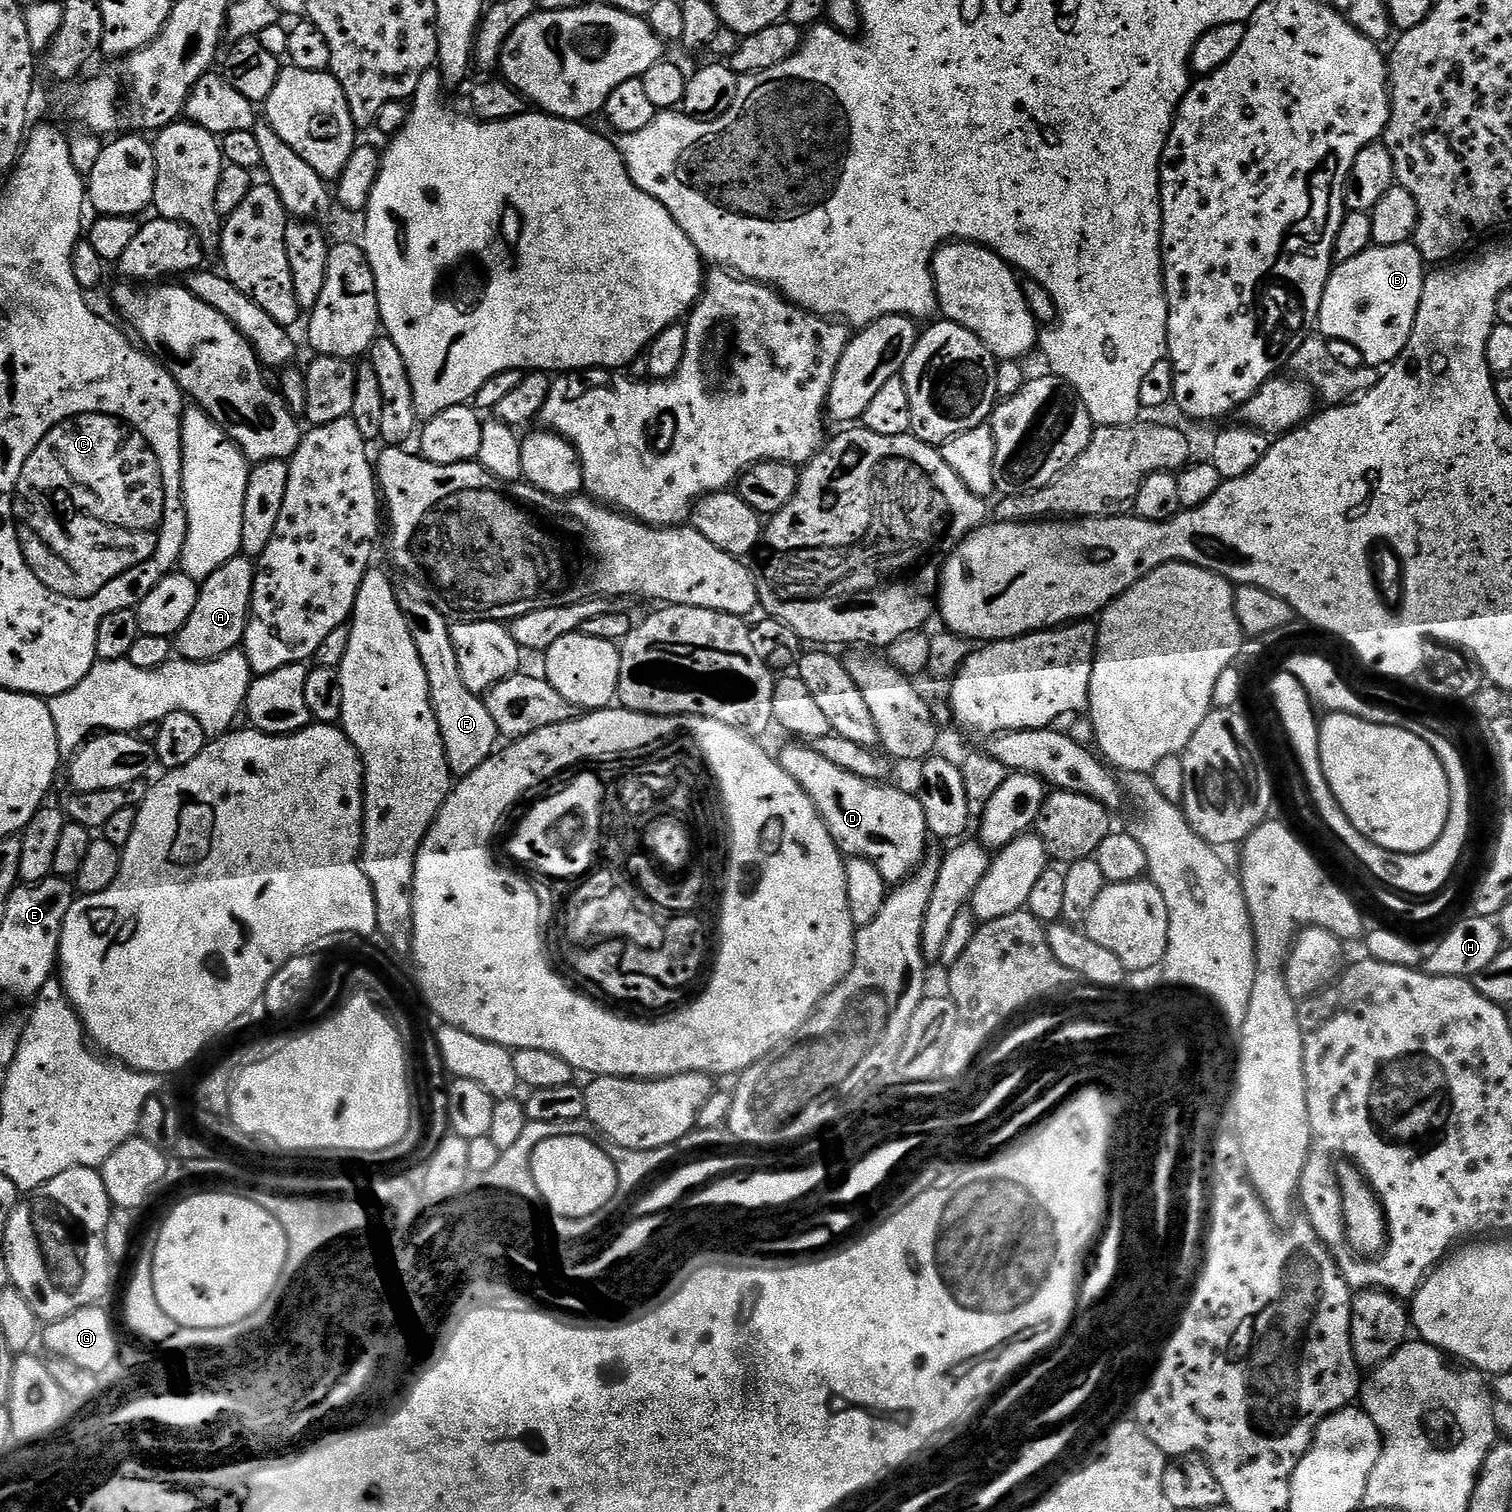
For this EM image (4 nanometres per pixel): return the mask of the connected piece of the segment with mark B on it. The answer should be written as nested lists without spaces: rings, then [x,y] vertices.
[[[1415,243],[1368,248],[1358,258],[1350,258],[1350,262],[1335,265],[1329,271],[1328,281],[1320,294],[1320,315],[1318,328],[1329,341],[1341,340],[1349,344],[1363,363],[1368,366],[1387,366],[1398,359],[1410,334],[1414,330],[1414,318],[1422,298],[1422,286],[1426,275],[1426,261],[1420,257]]]

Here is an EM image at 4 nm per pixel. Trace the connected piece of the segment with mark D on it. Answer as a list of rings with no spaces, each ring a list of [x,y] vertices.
[[[788,743],[792,744],[786,745],[778,752],[782,770],[786,770],[786,774],[790,774],[790,778],[794,778],[798,786],[802,786],[802,790],[806,790],[810,802],[814,802],[818,814],[830,830],[830,838],[834,838],[841,853],[848,858],[869,860],[878,870],[878,874],[882,874],[885,885],[903,884],[920,867],[920,862],[929,847],[927,844],[928,840],[930,841],[930,833],[926,826],[926,814],[922,814],[919,799],[913,793],[911,796],[900,788],[891,788],[891,783],[873,782],[858,774],[850,774],[850,770],[842,770],[842,766],[834,766],[834,762],[822,758],[822,754],[815,752],[807,743]]]

